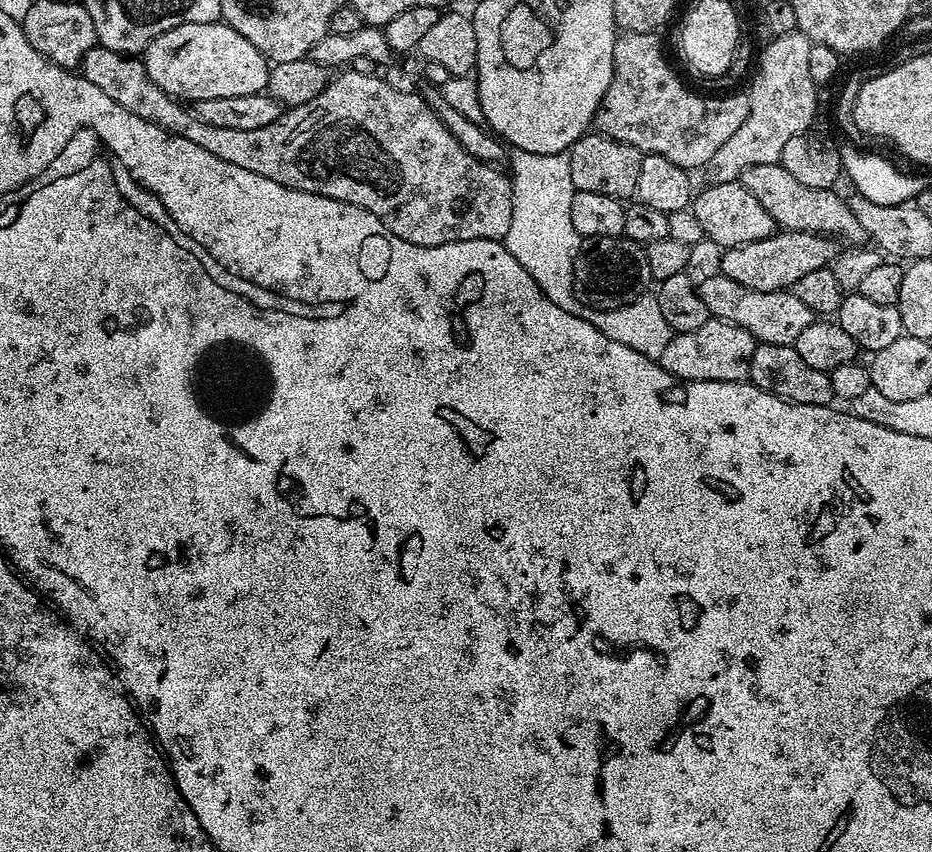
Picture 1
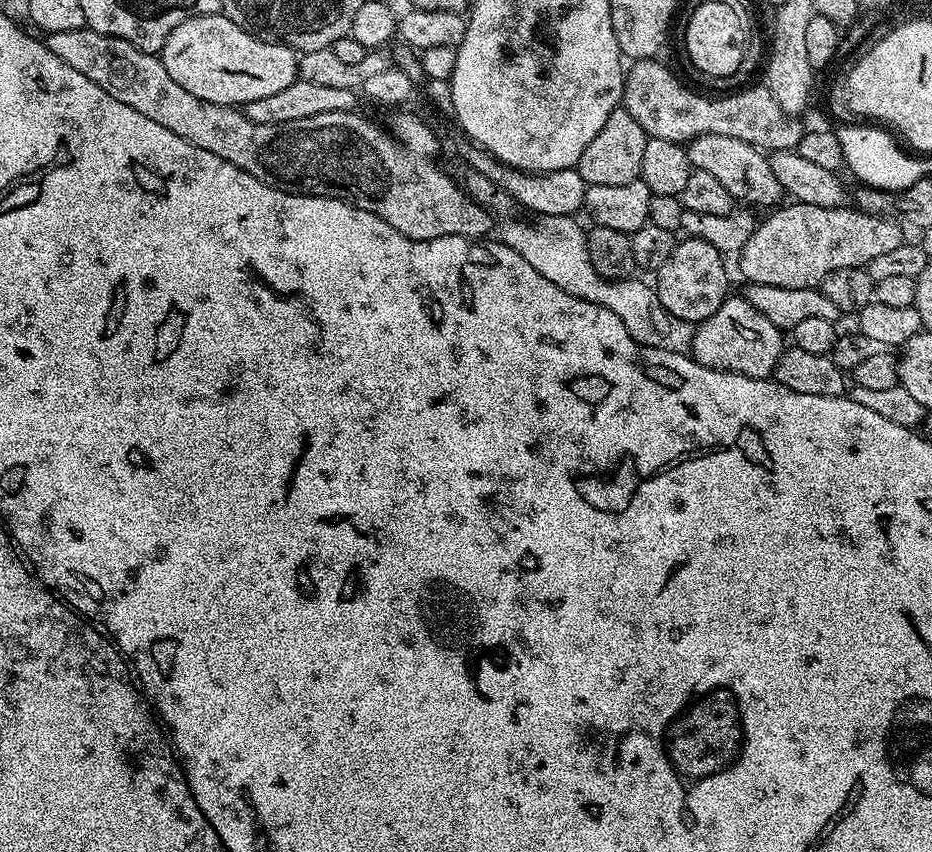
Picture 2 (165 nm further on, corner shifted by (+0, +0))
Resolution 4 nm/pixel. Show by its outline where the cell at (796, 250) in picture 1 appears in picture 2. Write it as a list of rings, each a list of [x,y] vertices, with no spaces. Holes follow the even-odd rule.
[[[788,202],[783,206],[777,207],[764,221],[762,219],[755,225],[753,233],[750,234],[749,240],[742,246],[738,253],[740,259],[740,272],[745,276],[748,284],[761,284],[762,286],[786,286],[787,288],[815,288],[823,282],[830,274],[834,274],[834,270],[846,270],[847,268],[863,268],[874,258],[878,258],[881,254],[888,253],[889,250],[898,250],[900,244],[905,243],[906,236],[900,233],[901,225],[895,219],[889,219],[887,216],[875,216],[860,211],[855,206],[845,206],[843,208],[827,208],[826,206],[810,206],[809,204],[797,204]]]

